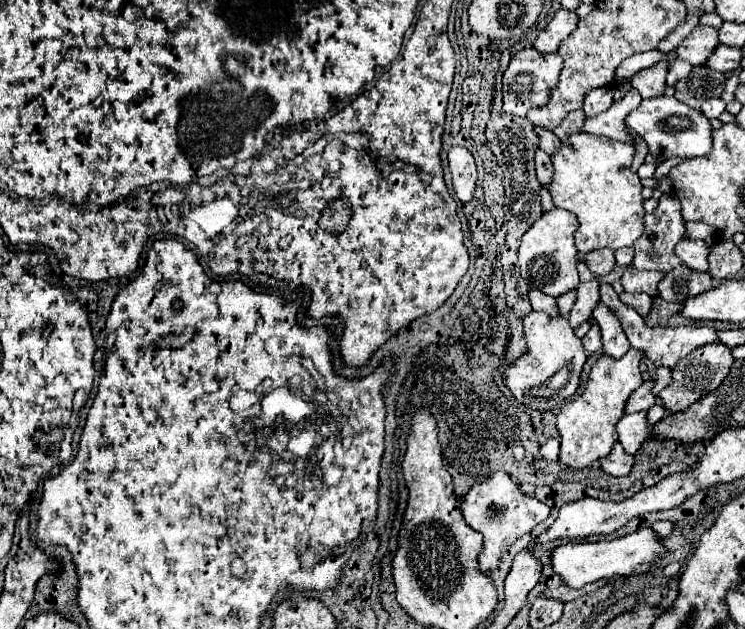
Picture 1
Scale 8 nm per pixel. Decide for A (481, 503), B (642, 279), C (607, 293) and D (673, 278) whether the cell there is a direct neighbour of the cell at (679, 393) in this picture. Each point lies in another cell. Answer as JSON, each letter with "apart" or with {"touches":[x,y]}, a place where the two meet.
{"A":"apart","B":"apart","C":{"touches":[692,350]},"D":"apart"}

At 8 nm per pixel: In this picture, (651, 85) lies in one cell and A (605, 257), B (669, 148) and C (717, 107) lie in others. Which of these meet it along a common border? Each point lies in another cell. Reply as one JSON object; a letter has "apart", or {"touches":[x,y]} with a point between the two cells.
{"A":"apart","B":{"touches":[653,96]},"C":"apart"}

